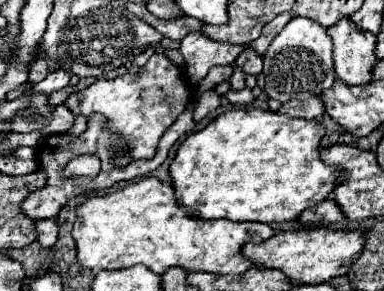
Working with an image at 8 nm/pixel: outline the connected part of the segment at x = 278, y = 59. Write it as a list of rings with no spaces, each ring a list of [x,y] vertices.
[[[294,17],[270,43],[264,53],[264,91],[268,97],[278,99],[280,103],[292,99],[310,99],[322,95],[334,81],[334,65],[332,65],[332,39],[326,33],[326,27],[318,25],[306,17]]]

